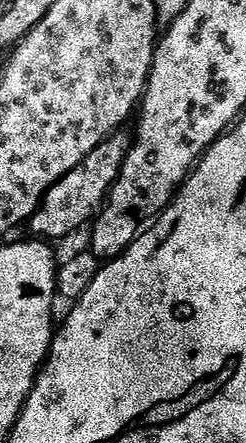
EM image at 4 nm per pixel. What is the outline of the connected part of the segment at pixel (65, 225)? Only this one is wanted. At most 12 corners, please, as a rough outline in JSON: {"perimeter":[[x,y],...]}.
{"perimeter":[[117,130],[45,194],[31,235],[53,242],[91,225],[133,137]]}

